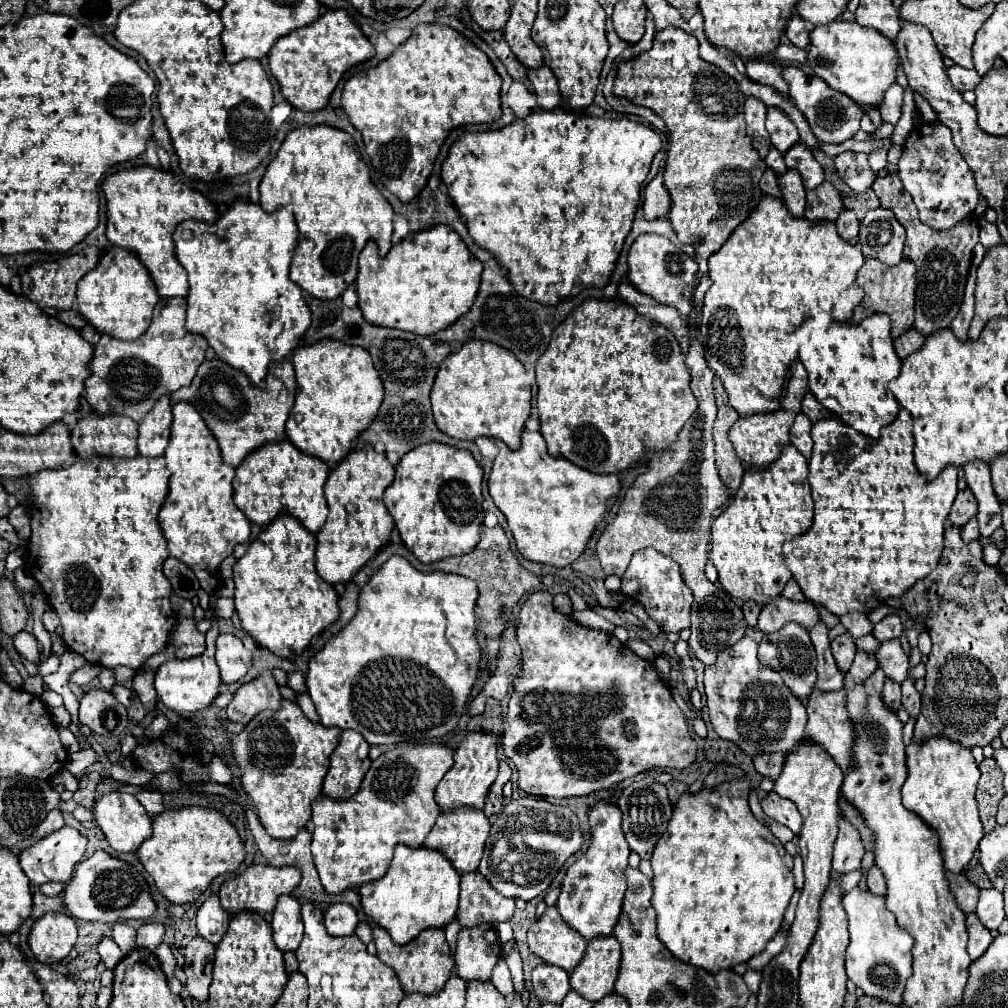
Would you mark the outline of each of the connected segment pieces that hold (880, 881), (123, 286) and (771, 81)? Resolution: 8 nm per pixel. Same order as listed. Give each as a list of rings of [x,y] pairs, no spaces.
[[[875,866],[867,872],[867,888],[869,888],[869,892],[873,892],[877,896],[885,896],[885,878],[883,878],[881,870],[877,870]]]
[[[119,246],[109,248],[101,256],[97,268],[87,272],[85,278],[81,278],[77,284],[77,308],[81,316],[99,334],[109,334],[121,340],[135,340],[149,328],[157,300],[159,294],[147,268],[141,264],[135,252]]]
[[[749,60],[749,62],[745,64],[745,68],[747,68],[747,76],[749,76],[751,80],[761,82],[761,84],[769,84],[769,86],[773,86],[775,90],[779,90],[781,94],[787,96],[787,84],[785,84],[785,80],[781,78],[779,68],[775,68],[773,64],[769,64],[769,62],[765,62],[765,60]]]

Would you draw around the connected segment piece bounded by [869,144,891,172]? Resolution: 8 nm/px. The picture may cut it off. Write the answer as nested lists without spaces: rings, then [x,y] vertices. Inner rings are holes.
[[[887,144],[883,150],[879,150],[879,152],[875,152],[875,154],[869,156],[869,164],[875,168],[875,172],[879,172],[879,170],[885,168],[885,164],[887,164],[887,150],[889,148],[891,148],[891,144]]]

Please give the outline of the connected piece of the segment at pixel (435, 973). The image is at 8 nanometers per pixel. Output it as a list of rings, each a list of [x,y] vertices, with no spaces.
[[[367,918],[367,922],[369,922],[369,928],[373,930],[373,942],[377,946],[379,960],[395,970],[405,992],[435,994],[437,990],[441,990],[445,986],[449,972],[453,972],[453,958],[451,958],[451,950],[445,940],[443,928],[441,930],[439,928],[423,930],[413,942],[409,942],[407,946],[399,946],[399,944],[393,944],[391,936],[379,924],[373,924],[373,920],[369,920],[369,918]]]

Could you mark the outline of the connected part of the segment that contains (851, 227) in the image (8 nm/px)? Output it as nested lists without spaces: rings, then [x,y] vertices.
[[[843,210],[841,216],[835,220],[835,226],[837,226],[837,232],[841,234],[841,238],[849,240],[849,242],[855,242],[857,234],[859,234],[859,220],[855,216],[853,210]]]

